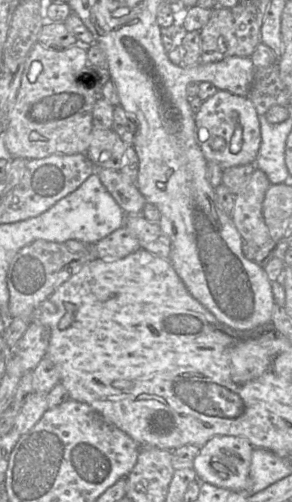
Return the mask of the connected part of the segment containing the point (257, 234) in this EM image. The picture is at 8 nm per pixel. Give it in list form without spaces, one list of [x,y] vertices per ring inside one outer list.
[[[256,168],[246,185],[235,195],[231,216],[241,238],[259,248],[270,238],[262,214],[262,203],[270,185],[266,174]]]

